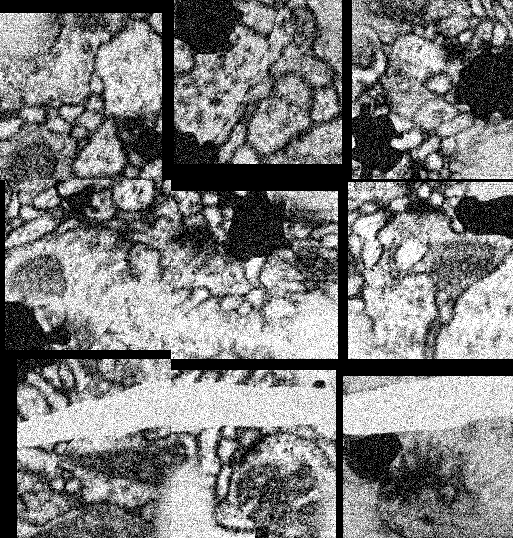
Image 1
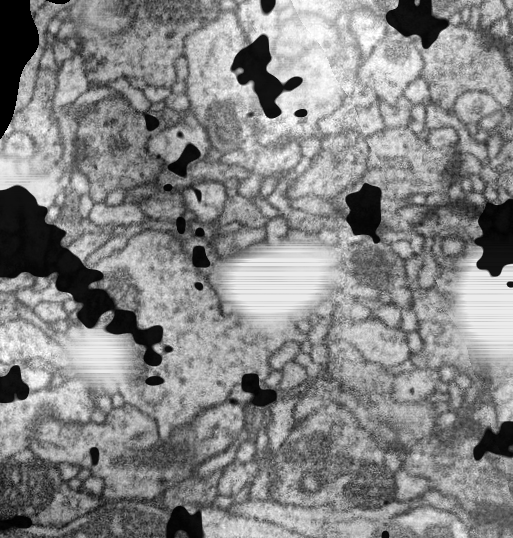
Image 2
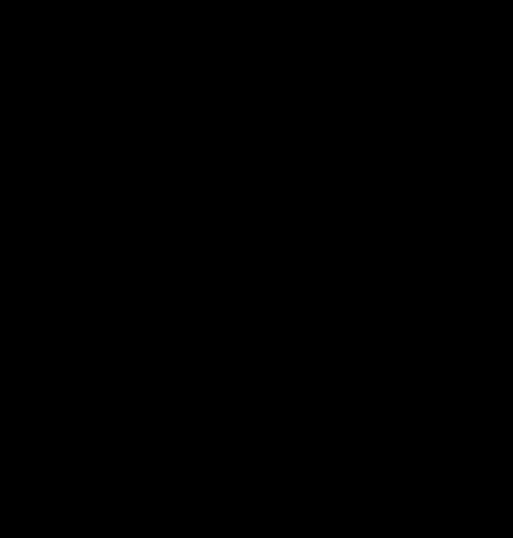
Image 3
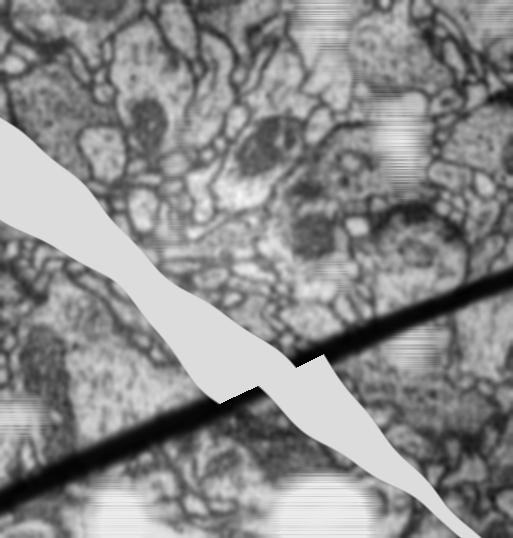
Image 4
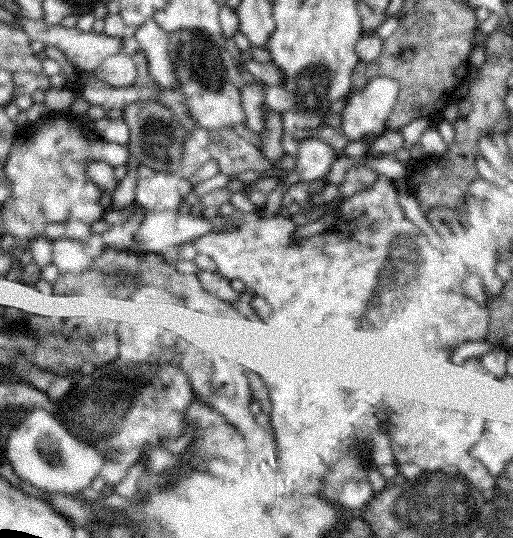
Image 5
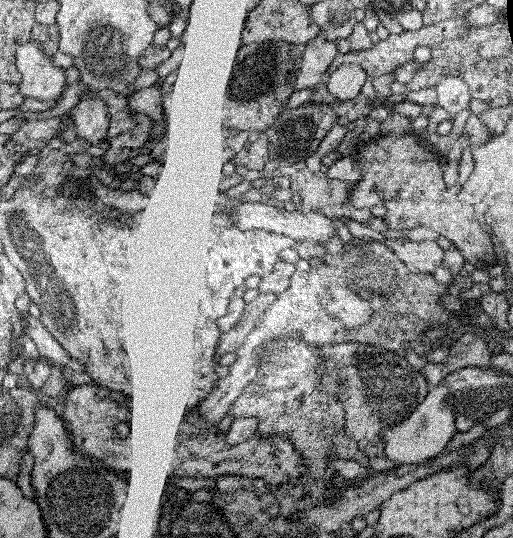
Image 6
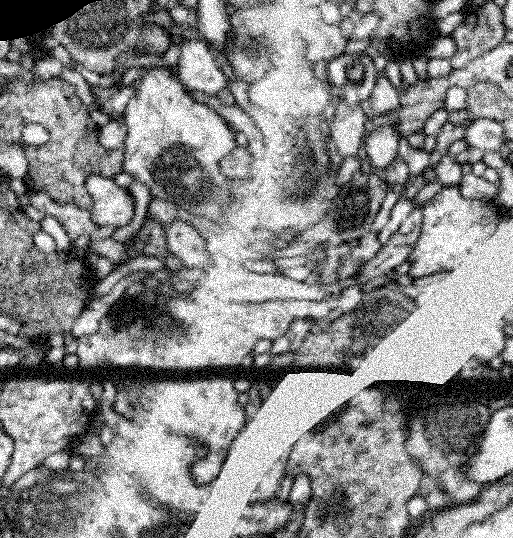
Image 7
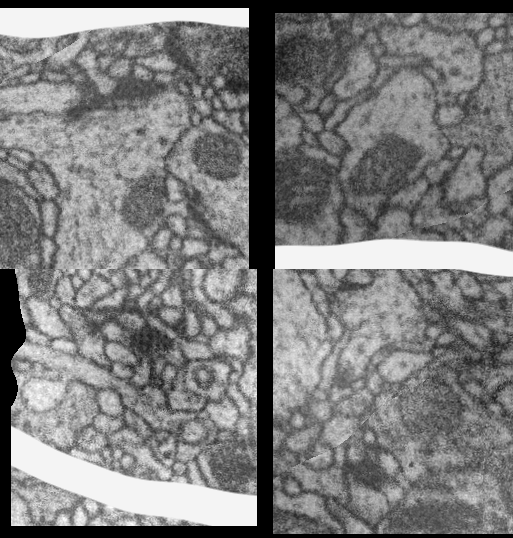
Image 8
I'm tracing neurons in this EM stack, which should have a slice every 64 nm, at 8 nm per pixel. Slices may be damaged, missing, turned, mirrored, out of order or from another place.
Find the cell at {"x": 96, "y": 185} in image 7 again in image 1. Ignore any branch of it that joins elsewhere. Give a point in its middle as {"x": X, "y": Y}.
{"x": 104, "y": 158}

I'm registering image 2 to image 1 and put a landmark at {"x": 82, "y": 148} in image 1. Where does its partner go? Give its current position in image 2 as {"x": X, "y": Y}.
{"x": 166, "y": 127}

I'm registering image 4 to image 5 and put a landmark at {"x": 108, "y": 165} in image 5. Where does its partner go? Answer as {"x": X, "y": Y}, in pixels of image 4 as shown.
{"x": 367, "y": 262}

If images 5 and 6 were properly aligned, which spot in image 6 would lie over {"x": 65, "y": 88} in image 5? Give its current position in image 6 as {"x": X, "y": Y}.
{"x": 396, "y": 97}

